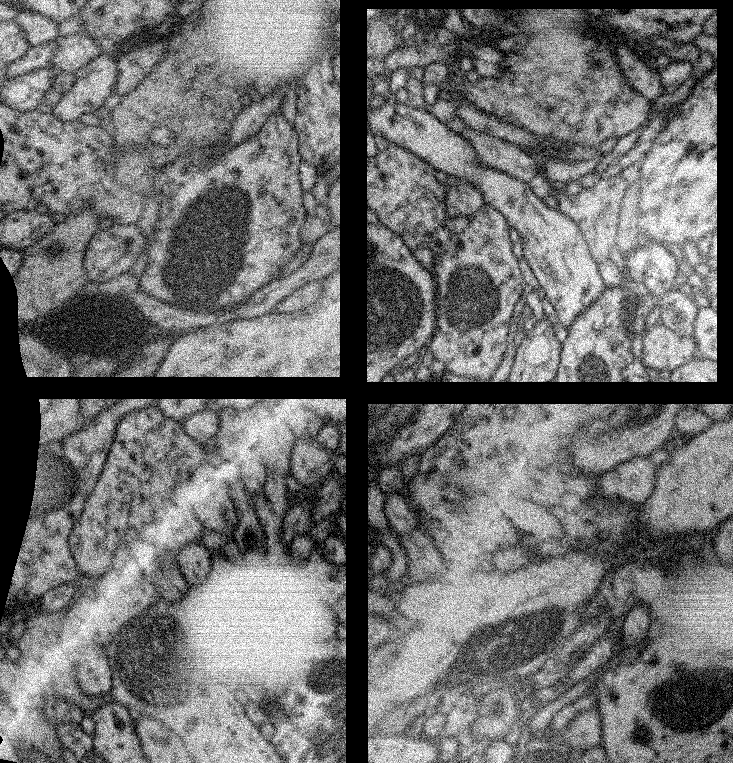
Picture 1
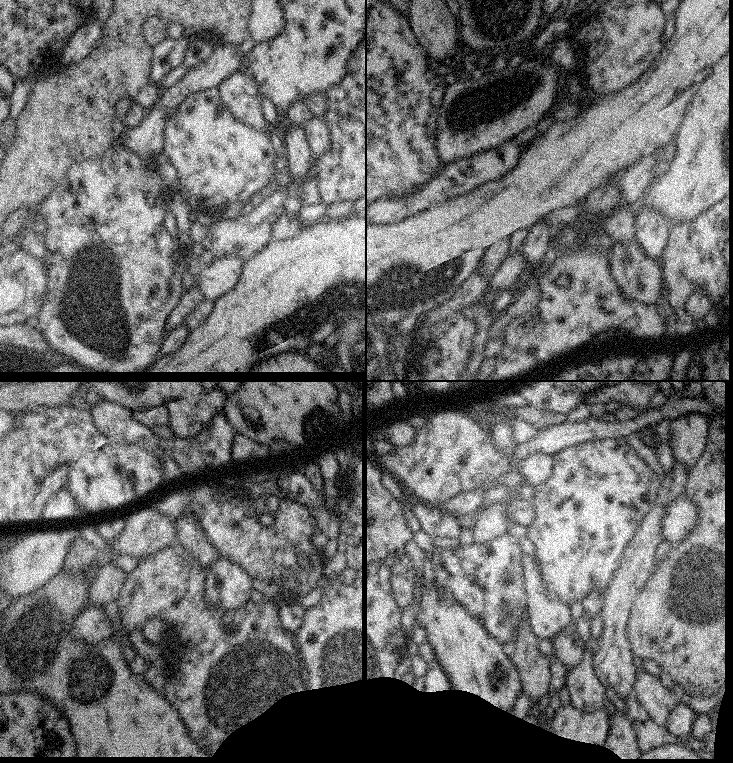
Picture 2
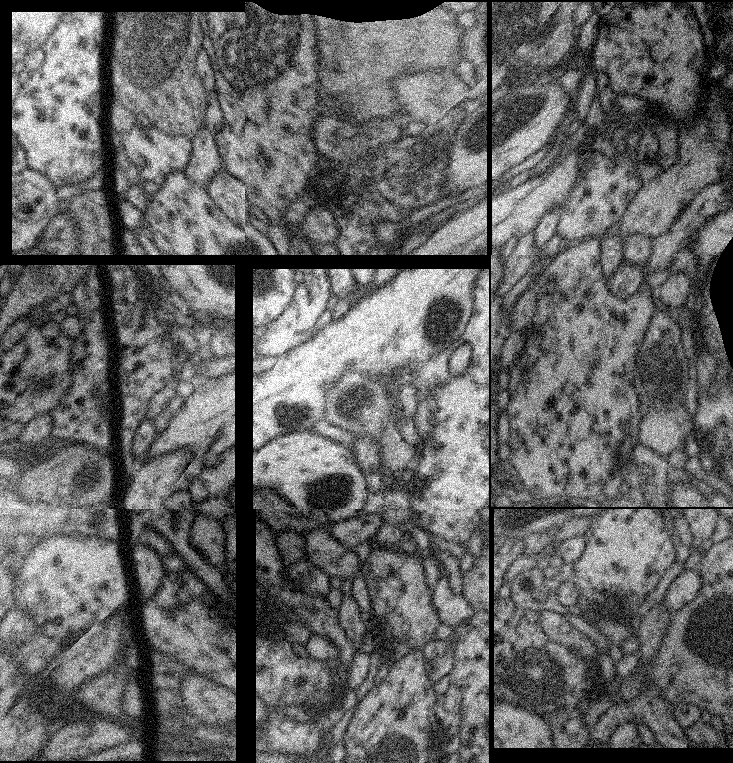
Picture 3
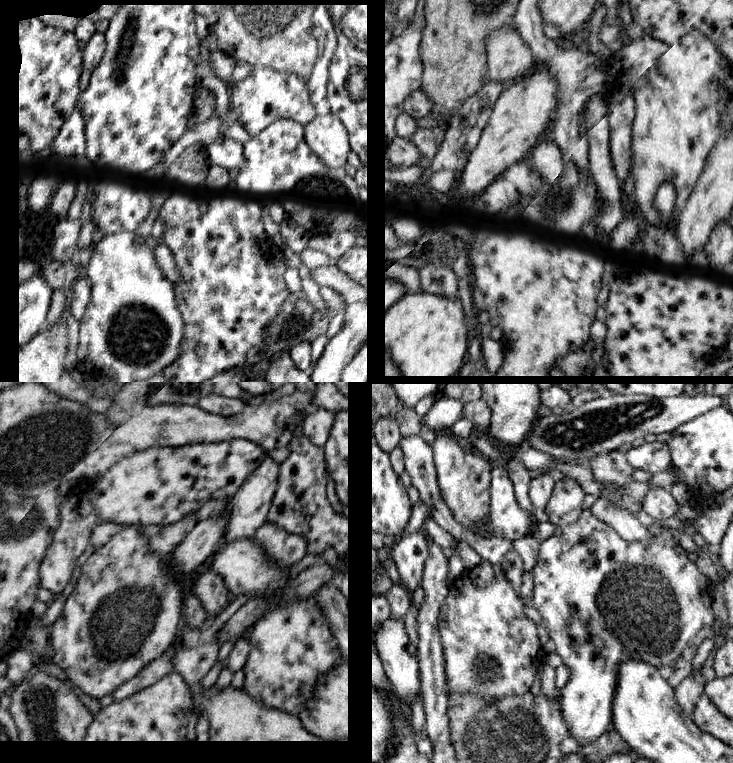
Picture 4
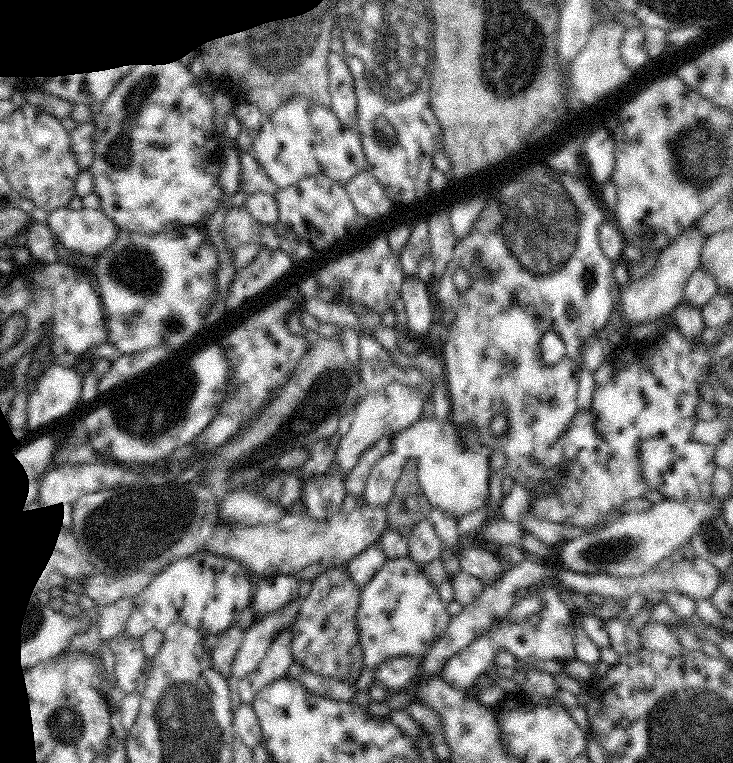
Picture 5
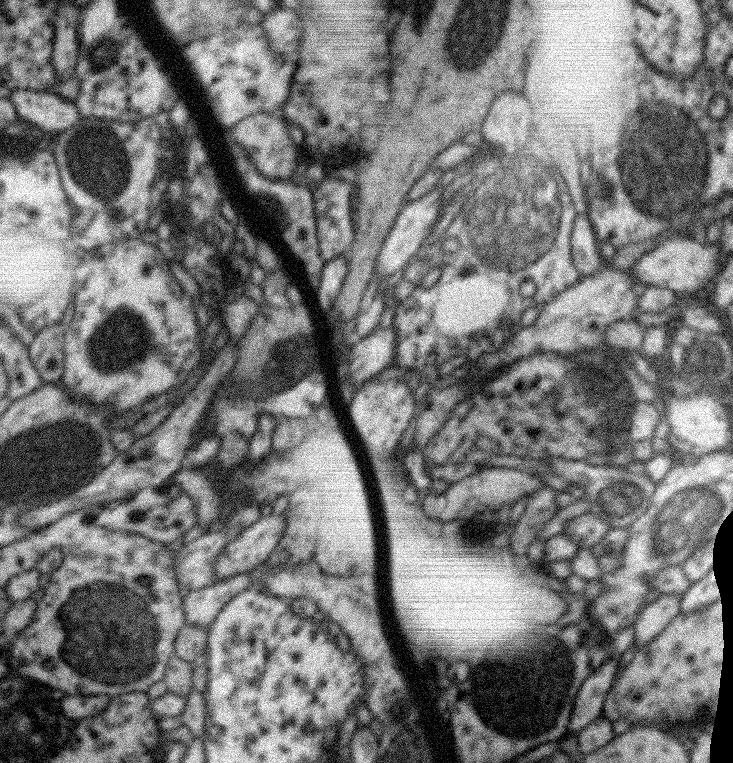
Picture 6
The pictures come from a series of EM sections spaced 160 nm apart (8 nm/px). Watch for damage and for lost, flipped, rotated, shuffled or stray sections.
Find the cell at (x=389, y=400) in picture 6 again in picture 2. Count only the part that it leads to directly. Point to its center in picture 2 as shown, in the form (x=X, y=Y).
(x=295, y=402)

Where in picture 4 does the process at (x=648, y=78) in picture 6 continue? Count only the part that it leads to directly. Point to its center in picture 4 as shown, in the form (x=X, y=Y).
(x=684, y=91)

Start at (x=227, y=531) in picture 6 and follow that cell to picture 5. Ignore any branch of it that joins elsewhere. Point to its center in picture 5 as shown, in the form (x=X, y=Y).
(x=224, y=657)

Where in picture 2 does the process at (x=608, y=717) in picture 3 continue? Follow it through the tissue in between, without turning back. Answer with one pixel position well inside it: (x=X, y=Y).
(x=613, y=665)

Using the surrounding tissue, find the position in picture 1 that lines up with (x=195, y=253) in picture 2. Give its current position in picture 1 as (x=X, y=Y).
(x=315, y=214)

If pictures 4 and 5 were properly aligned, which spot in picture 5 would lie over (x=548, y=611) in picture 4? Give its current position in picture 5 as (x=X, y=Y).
(x=599, y=732)

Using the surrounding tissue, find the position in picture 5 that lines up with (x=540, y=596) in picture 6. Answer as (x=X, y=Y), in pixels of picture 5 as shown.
(x=693, y=650)

